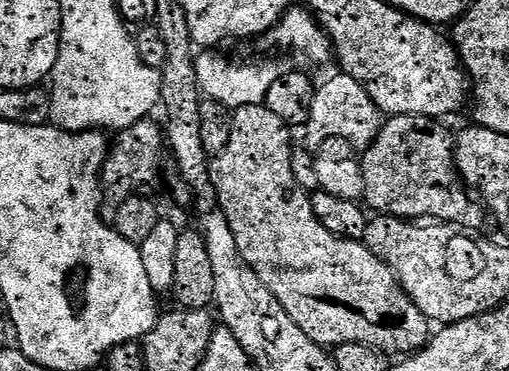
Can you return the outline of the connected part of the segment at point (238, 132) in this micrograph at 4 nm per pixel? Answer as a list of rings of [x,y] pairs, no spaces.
[[[263,104],[244,106],[241,109],[237,109],[231,114],[231,118],[230,143],[226,143],[226,151],[222,151],[222,155],[211,158],[210,161],[212,182],[216,188],[218,203],[222,207],[222,211],[226,217],[226,223],[230,227],[230,231],[234,233],[234,243],[238,243],[238,251],[242,255],[242,259],[254,271],[254,275],[258,275],[258,279],[268,288],[270,295],[274,295],[274,299],[276,299],[286,311],[288,318],[290,318],[315,345],[335,347],[337,345],[356,343],[374,349],[381,355],[389,355],[388,353],[411,355],[420,352],[430,340],[430,332],[428,333],[430,322],[428,318],[422,315],[422,311],[418,311],[418,307],[414,307],[414,303],[408,298],[406,291],[400,286],[400,282],[397,281],[396,276],[392,274],[392,268],[390,268],[385,261],[375,257],[359,240],[330,235],[330,231],[326,231],[326,227],[322,227],[322,223],[318,223],[318,219],[312,210],[311,196],[309,196],[305,190],[301,189],[294,177],[294,171],[292,170],[292,164],[294,162],[292,141],[288,138],[288,133],[290,133],[289,126],[285,125],[284,121],[274,115],[274,111],[270,111]]]

